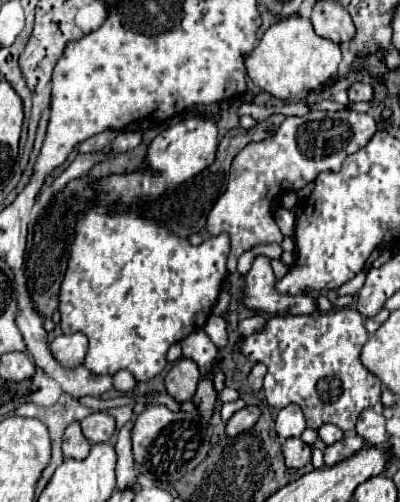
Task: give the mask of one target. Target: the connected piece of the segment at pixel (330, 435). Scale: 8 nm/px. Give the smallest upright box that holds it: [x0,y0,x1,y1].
[318,424,344,444]

